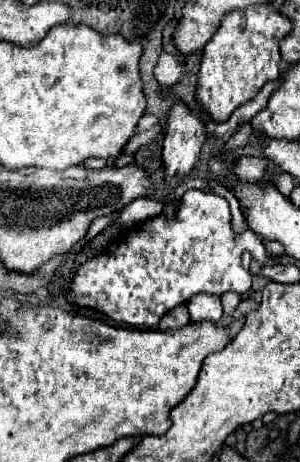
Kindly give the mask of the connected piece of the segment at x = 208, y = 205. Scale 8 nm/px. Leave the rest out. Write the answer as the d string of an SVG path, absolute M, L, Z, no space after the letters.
M187 189L177 217L171 223L159 215L139 223L125 231L121 245L115 243L107 255L83 263L71 281L69 299L77 305L101 311L117 323L155 327L163 313L187 303L197 293L247 293L251 273L241 265L243 251L249 251L261 267L281 263L281 257L269 255L253 231L241 235L231 231L231 213L225 197L213 189Z

